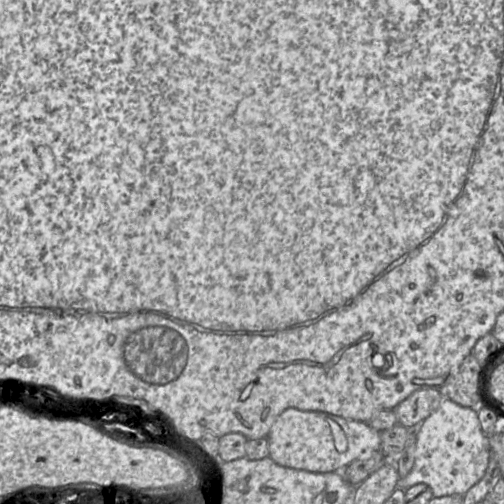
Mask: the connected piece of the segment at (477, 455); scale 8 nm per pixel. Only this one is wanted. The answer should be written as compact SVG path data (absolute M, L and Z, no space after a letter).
M444 397L439 407L432 412L416 429L415 462L412 470L399 481L399 487L406 490L416 484L428 485L434 497L449 495L464 496L484 476L491 457L489 436L481 428L478 410L463 407Z

